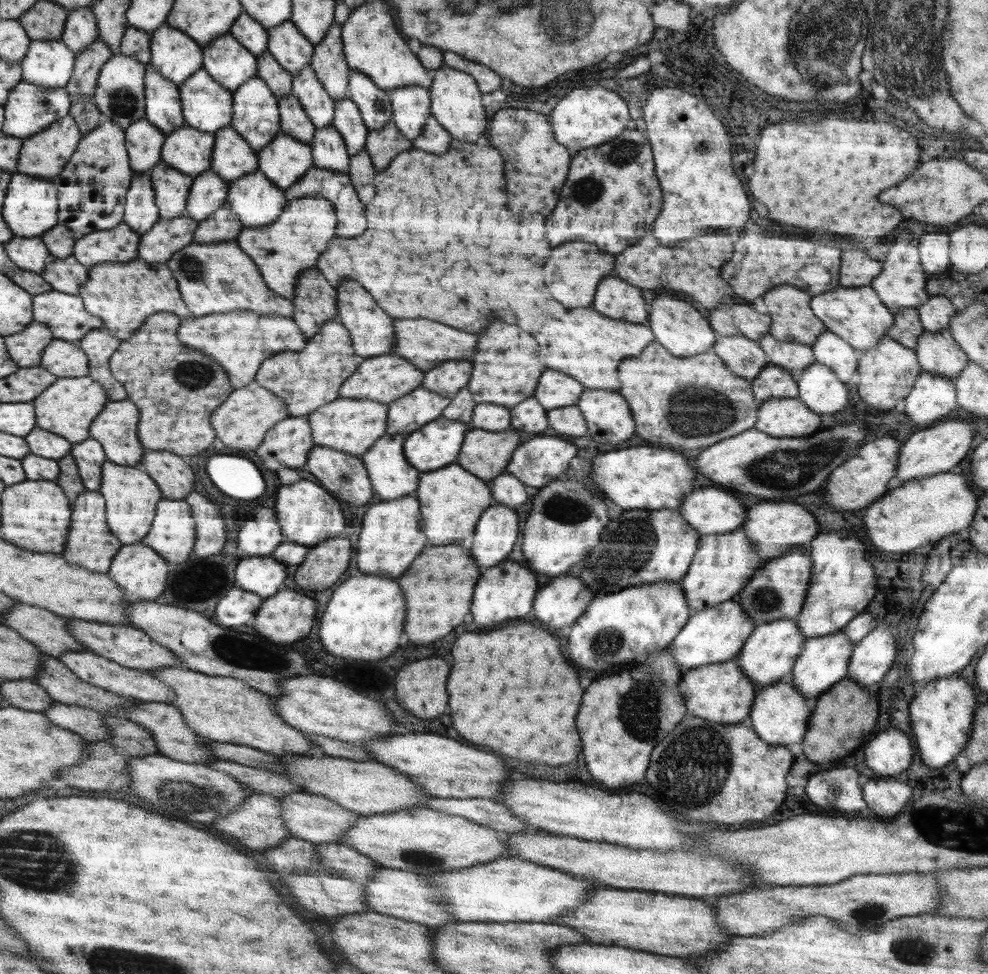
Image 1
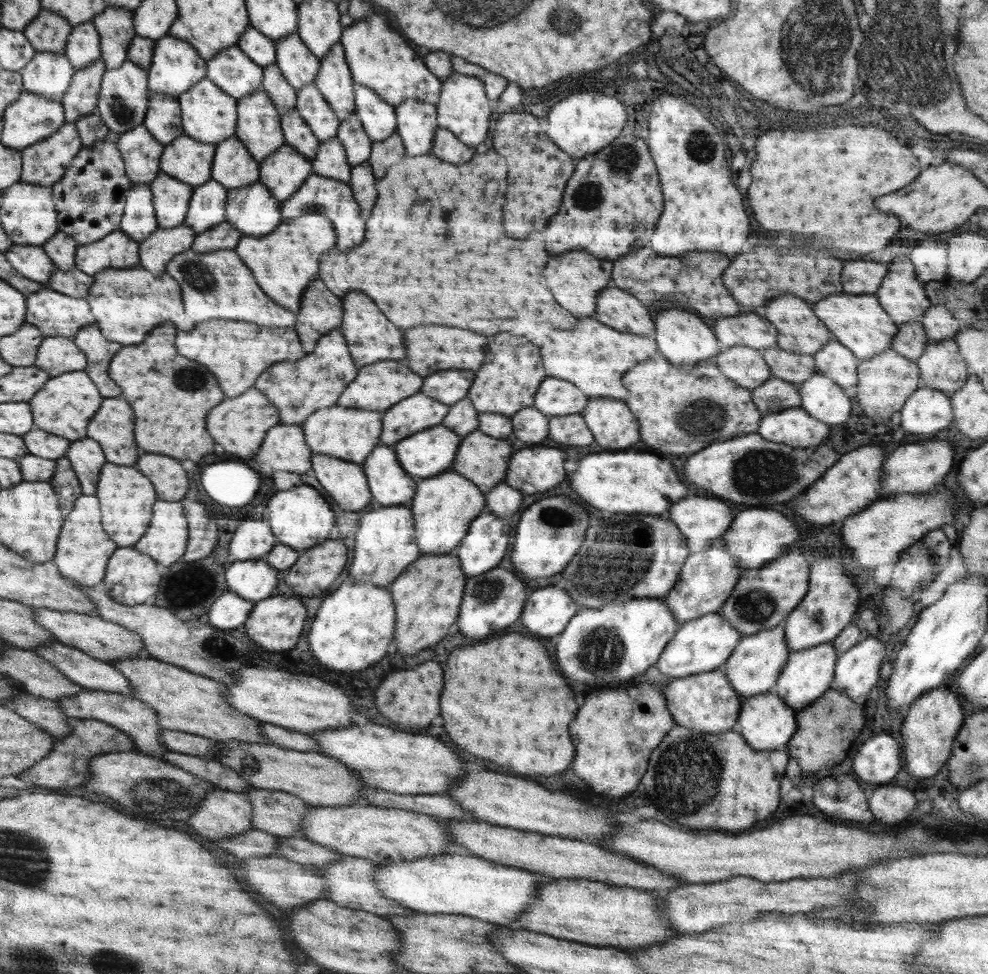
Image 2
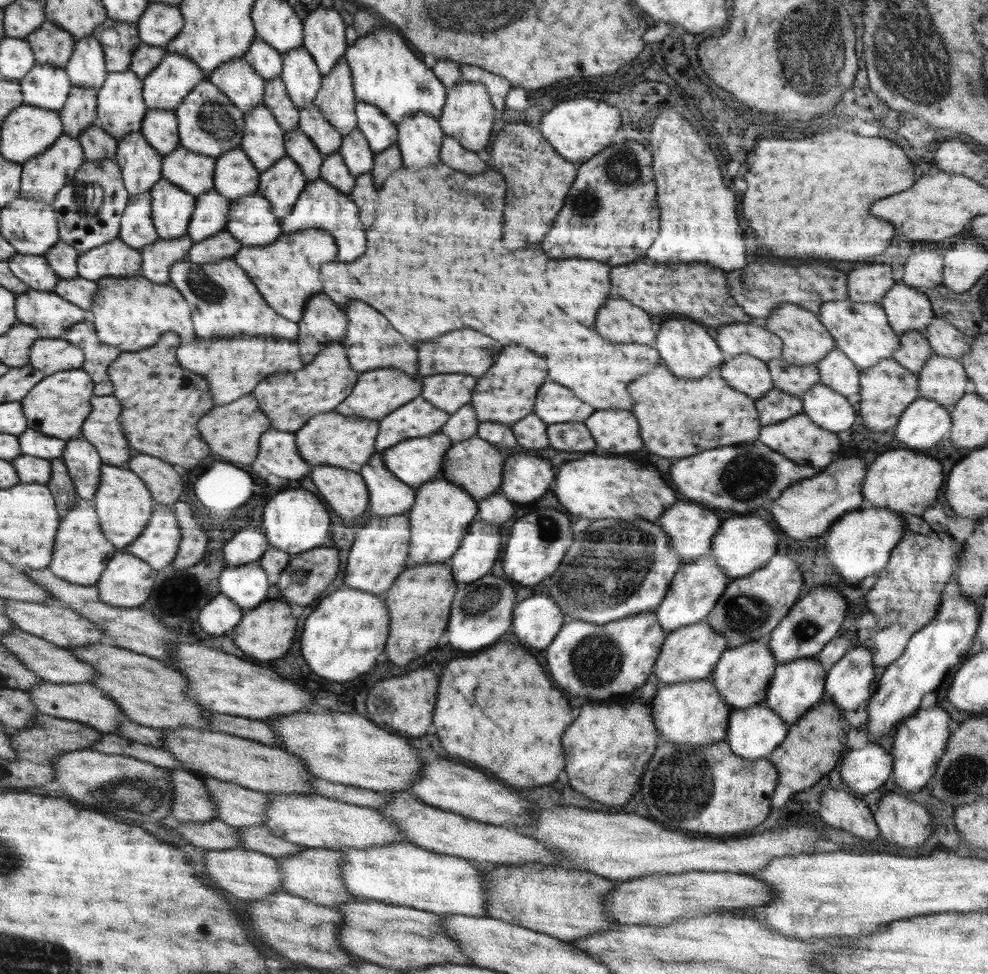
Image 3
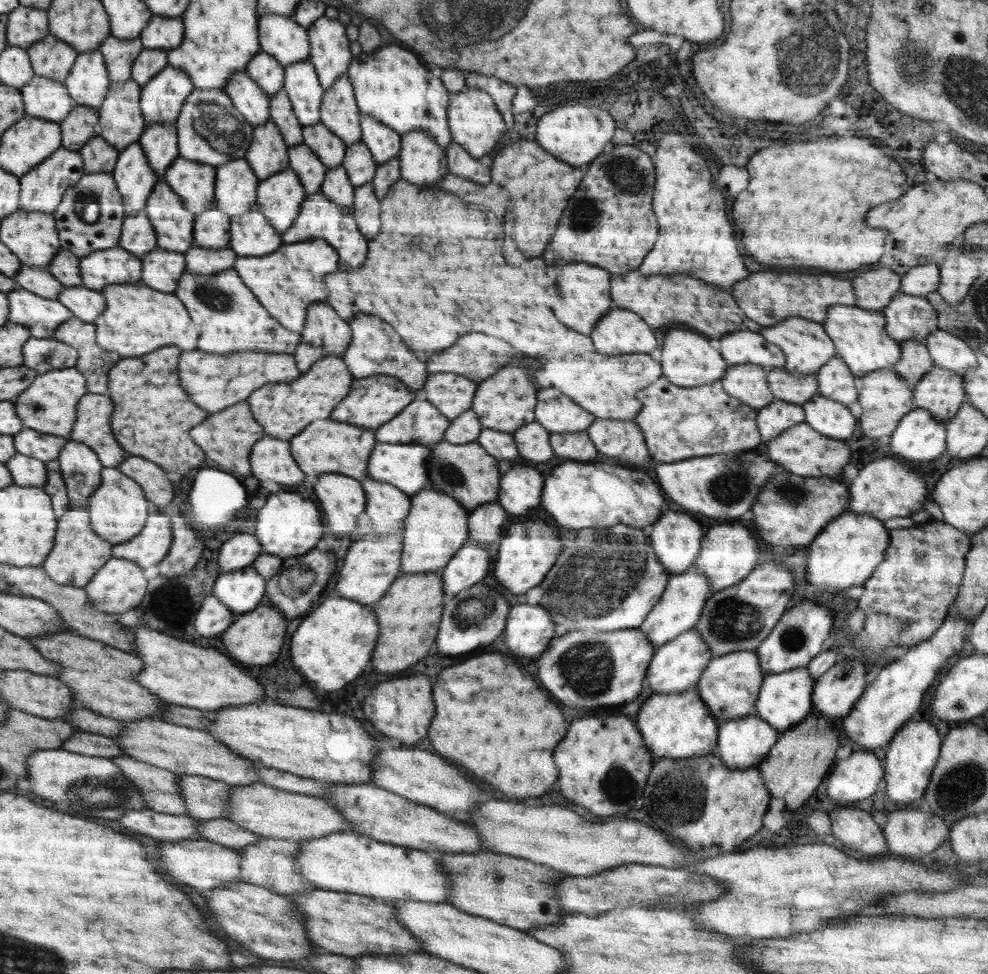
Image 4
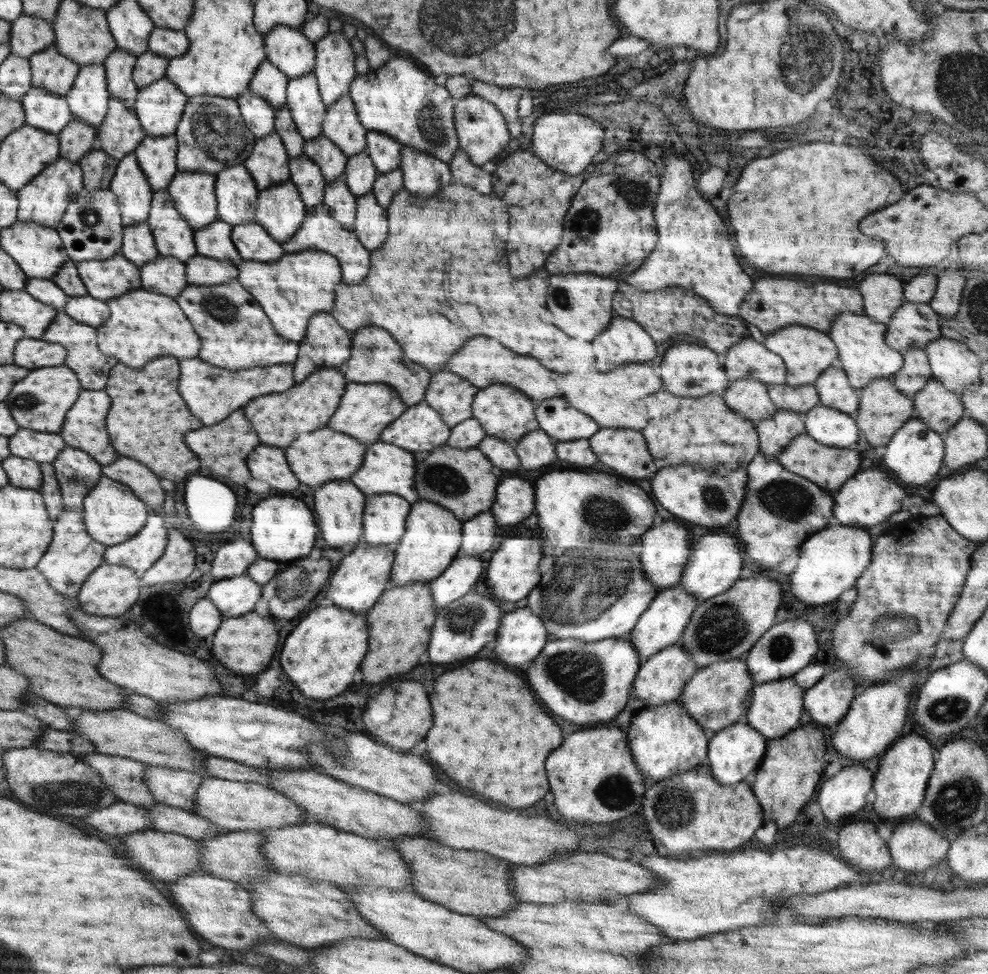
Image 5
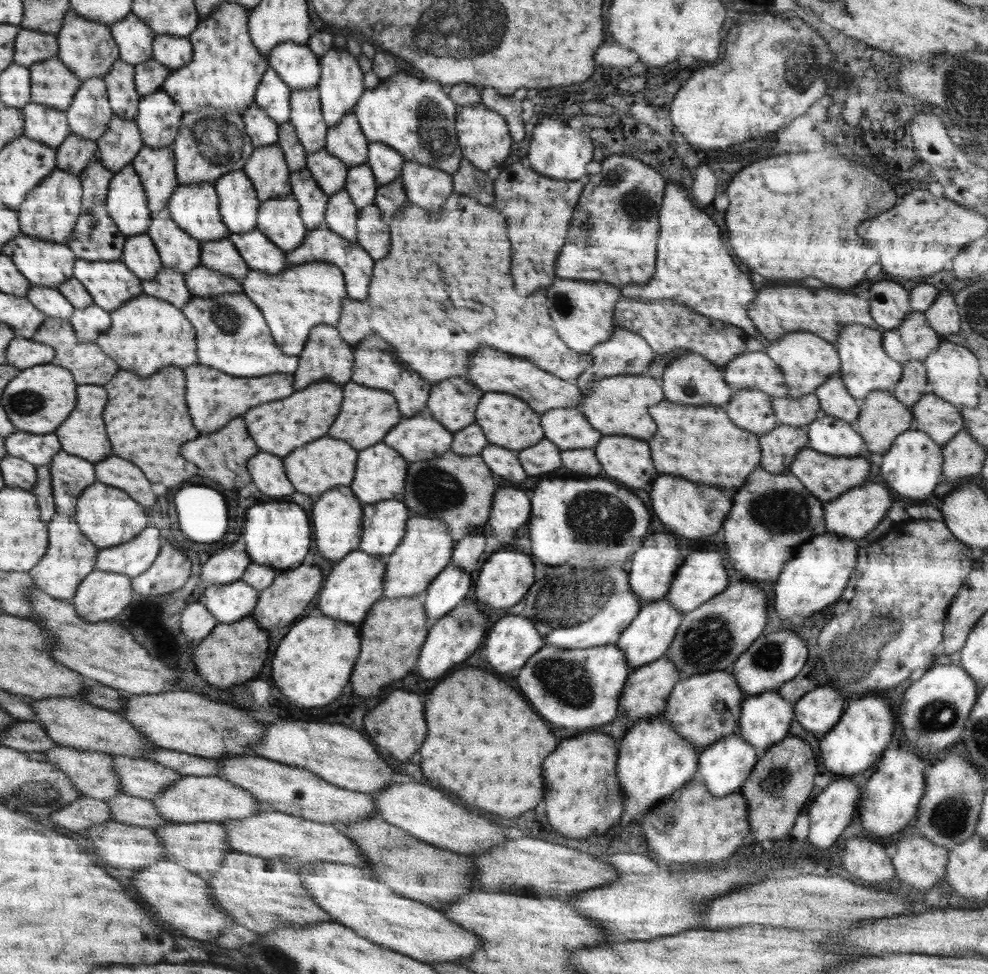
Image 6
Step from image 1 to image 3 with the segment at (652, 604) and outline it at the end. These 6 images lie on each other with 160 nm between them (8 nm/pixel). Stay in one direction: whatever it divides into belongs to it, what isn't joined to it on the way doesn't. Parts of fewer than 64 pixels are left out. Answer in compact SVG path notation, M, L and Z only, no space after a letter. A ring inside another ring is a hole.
M653 611L641 612L606 624L572 620L562 625L560 632L552 640L552 644L546 648L546 664L548 664L552 680L562 690L568 690L574 696L584 696L584 698L594 698L594 700L613 698L630 693L646 682L660 656L666 637L667 634L658 624Z

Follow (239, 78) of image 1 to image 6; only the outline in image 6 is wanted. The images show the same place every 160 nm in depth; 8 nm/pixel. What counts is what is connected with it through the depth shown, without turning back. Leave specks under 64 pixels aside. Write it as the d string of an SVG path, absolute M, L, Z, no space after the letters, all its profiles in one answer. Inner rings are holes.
M256 103L245 110L244 121L254 149L277 144L279 124Z

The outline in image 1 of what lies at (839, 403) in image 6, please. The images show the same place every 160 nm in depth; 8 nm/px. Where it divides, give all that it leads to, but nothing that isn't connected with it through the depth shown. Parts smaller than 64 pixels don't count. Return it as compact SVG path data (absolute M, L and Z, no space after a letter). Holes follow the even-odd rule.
M826 330L811 346L815 362L830 367L843 383L855 380L859 363L859 352L851 345Z

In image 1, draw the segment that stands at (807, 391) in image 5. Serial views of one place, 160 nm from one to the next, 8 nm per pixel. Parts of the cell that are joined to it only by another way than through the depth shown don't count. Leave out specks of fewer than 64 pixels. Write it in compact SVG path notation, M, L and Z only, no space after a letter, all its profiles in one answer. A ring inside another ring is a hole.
M770 334L762 336L759 344L766 353L769 362L783 367L796 382L798 382L802 371L815 362L812 347L807 344L778 341Z

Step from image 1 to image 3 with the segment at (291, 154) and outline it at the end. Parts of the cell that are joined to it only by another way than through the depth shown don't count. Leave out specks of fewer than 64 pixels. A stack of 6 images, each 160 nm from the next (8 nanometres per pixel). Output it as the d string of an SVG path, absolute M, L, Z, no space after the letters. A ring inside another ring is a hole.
M290 156L277 160L273 165L269 171L261 172L258 193L270 200L274 214L282 220L290 214L308 180L300 165Z

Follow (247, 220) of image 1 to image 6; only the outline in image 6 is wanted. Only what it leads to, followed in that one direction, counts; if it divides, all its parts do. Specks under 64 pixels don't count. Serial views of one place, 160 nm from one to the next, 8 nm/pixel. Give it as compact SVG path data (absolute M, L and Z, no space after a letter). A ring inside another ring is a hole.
M258 229L243 233L231 232L229 237L250 269L262 268L260 272L278 274L286 268L286 252Z

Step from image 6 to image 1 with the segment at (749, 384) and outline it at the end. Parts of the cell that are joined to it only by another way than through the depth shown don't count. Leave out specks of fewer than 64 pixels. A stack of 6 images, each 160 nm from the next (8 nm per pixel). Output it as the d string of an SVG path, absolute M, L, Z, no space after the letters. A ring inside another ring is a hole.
M732 303L713 308L708 321L718 337L744 336L759 341L769 334L771 316L756 311L748 304Z

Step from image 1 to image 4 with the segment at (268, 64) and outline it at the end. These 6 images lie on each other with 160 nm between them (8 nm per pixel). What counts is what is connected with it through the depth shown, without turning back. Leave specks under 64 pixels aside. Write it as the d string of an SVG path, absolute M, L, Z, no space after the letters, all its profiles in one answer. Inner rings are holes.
M283 88L278 90L269 100L269 116L274 121L274 124L277 124L288 147L302 143L303 126L296 118L293 106Z

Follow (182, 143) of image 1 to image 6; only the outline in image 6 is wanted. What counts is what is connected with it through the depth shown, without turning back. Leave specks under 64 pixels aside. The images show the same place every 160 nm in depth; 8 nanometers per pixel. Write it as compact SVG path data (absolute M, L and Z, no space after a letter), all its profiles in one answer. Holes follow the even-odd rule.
M179 184L169 200L169 211L176 223L200 242L222 240L231 231L220 211L215 184Z

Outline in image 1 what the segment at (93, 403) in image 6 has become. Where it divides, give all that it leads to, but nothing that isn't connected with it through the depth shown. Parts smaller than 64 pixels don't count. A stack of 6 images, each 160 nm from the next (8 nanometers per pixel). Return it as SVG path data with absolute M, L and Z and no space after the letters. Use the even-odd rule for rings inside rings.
M130 400L112 402L98 420L94 420L94 432L96 440L102 440L106 444L106 456L110 456L110 462L134 466L142 458L142 444L136 436L138 426L138 408Z

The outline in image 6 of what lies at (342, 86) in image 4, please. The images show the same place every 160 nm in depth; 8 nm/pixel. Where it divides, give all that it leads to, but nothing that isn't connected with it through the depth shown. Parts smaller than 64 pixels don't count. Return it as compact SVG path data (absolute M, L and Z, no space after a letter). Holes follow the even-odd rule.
M354 112L328 128L324 148L331 155L338 157L348 169L366 162L366 156L369 156L368 140Z

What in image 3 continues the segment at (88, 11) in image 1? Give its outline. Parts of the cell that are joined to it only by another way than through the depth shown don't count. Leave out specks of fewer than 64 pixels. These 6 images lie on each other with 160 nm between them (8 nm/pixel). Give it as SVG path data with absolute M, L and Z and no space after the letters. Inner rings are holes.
M96 35L75 40L74 50L65 70L69 73L73 86L100 91L110 72L106 69L104 46L101 41L97 41Z

